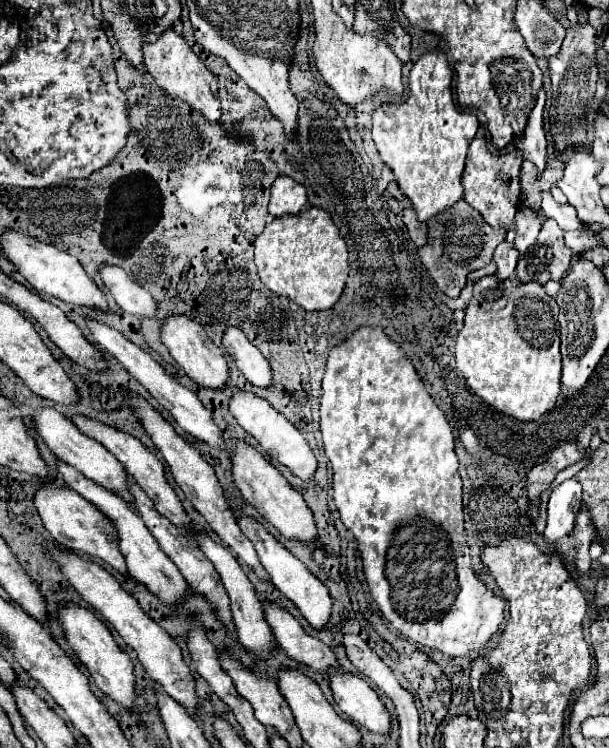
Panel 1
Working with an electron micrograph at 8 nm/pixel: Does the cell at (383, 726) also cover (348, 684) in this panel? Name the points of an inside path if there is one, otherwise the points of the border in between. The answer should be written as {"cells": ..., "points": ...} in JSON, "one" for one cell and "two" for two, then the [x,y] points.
{"cells":"one","points":[[367,705]]}

